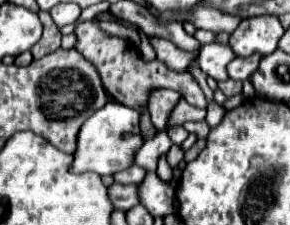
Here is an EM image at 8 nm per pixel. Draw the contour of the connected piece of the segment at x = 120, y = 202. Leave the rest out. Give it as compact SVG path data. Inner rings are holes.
M113 183L109 187L109 197L115 205L115 209L131 209L139 205L139 185L123 185L123 183Z

